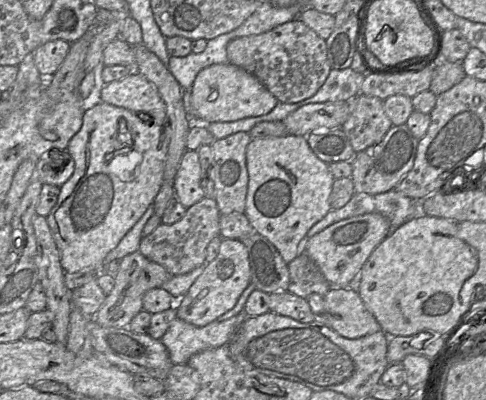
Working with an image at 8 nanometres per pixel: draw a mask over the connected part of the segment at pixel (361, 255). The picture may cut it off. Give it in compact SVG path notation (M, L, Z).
M366 213L336 222L321 232L305 238L304 253L317 265L332 287L352 286L372 251L387 237L389 220L380 213Z

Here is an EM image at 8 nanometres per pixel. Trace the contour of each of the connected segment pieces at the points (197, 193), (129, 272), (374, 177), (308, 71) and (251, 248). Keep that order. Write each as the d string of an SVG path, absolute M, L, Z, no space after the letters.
M186 150L174 179L175 197L188 209L201 201L204 195L202 169L198 152Z
M140 251L125 256L115 277L112 291L93 317L94 321L103 327L124 328L142 310L144 294L153 288L160 288L171 275L159 264L147 259Z
M406 123L392 125L380 143L355 153L351 160L351 178L355 193L380 194L394 189L412 169L419 140L414 137Z
M299 17L267 32L236 38L228 43L226 52L228 63L253 74L281 103L292 104L312 97L332 69L326 40Z
M258 233L239 240L248 251L251 283L255 288L267 294L287 291L290 282L288 264L274 245Z

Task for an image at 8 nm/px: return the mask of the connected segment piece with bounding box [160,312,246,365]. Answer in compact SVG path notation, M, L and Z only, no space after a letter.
M241 312L228 320L213 321L203 327L176 318L160 341L167 348L172 364L183 365L200 351L228 344L245 318L245 313Z

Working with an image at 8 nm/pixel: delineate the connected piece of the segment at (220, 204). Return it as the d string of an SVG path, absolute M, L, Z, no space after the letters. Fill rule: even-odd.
M238 132L215 140L211 144L213 162L210 167L210 177L214 182L215 201L220 214L244 213L245 211L248 189L246 148L251 139L249 133Z

